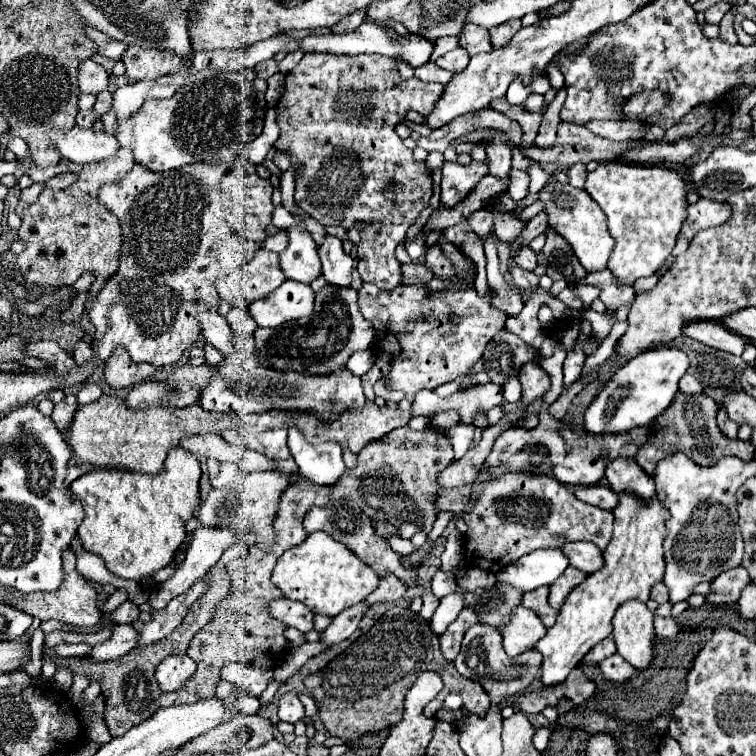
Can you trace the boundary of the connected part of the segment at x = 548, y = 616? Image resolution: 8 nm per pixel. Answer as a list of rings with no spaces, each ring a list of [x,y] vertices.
[[[540,587],[540,589],[536,589],[536,591],[524,593],[522,605],[528,607],[528,609],[532,609],[546,627],[552,627],[552,625],[554,625],[558,613],[552,611],[552,607],[548,605],[548,587]]]

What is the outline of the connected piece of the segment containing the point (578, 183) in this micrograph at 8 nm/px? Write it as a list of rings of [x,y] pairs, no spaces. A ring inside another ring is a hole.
[[[576,163],[572,167],[568,167],[566,171],[568,175],[568,181],[572,187],[578,187],[578,189],[584,189],[584,175],[586,175],[586,167],[582,163]]]

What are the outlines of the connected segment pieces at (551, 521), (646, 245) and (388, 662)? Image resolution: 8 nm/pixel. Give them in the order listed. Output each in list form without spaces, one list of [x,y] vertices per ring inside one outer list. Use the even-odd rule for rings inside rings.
[[[510,471],[486,481],[472,509],[462,513],[462,519],[468,527],[464,533],[466,565],[496,573],[522,555],[536,549],[554,549],[564,541],[590,541],[602,549],[612,537],[614,515],[606,509],[580,503],[580,499],[554,477]]]
[[[604,161],[586,175],[586,191],[600,205],[608,217],[608,231],[616,245],[612,249],[608,271],[620,285],[632,285],[640,277],[654,275],[664,261],[680,233],[686,215],[686,181],[660,165],[624,165],[618,161]]]
[[[390,607],[346,651],[332,659],[324,669],[310,673],[304,679],[304,685],[318,703],[318,715],[326,733],[330,733],[332,737],[340,737],[344,743],[352,743],[364,733],[390,729],[392,725],[402,721],[404,695],[412,687],[420,671],[436,671],[444,681],[444,689],[440,691],[440,695],[426,705],[426,717],[434,717],[448,693],[458,693],[464,699],[464,711],[478,717],[484,717],[492,707],[492,699],[488,693],[484,693],[484,687],[462,677],[456,671],[454,663],[448,663],[442,657],[438,637],[430,629],[430,623],[406,607]],[[400,633],[404,633],[404,641],[400,641]]]

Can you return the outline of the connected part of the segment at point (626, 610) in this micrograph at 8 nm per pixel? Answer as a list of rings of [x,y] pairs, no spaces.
[[[624,603],[624,605],[618,607],[618,611],[612,619],[612,625],[614,625],[612,635],[614,635],[614,641],[616,641],[616,647],[618,647],[620,655],[640,671],[650,667],[650,663],[654,659],[656,631],[654,631],[652,619],[654,619],[654,613],[644,603]]]

